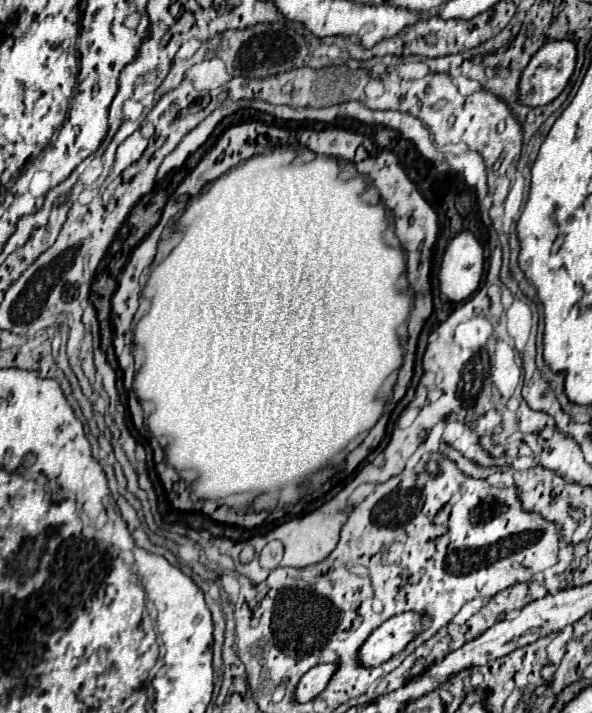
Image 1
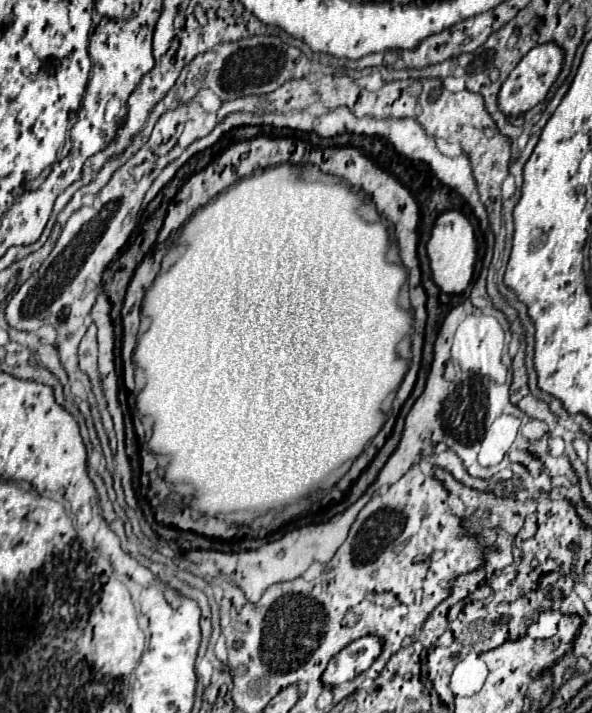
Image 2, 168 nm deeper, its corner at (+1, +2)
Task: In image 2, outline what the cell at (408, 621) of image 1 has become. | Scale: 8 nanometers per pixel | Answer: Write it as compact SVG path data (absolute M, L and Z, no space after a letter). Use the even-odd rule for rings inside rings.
M374 634L362 636L356 642L350 642L328 664L328 670L324 672L324 684L338 686L348 680L354 680L374 664L380 652L382 652L382 638Z

